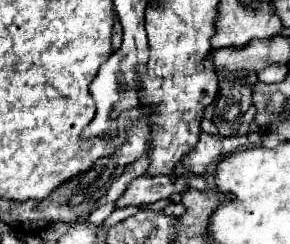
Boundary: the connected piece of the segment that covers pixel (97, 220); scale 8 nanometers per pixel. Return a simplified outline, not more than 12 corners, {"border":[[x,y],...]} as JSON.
{"border":[[114,202],[96,208],[90,214],[92,224],[102,224],[112,212]]}

